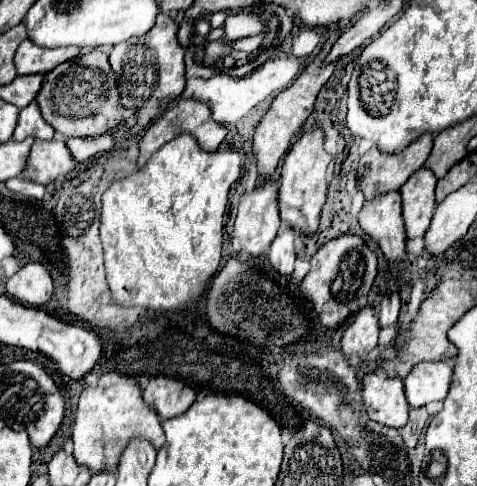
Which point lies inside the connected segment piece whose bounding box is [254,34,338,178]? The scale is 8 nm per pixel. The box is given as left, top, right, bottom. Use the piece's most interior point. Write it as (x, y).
(290, 108)

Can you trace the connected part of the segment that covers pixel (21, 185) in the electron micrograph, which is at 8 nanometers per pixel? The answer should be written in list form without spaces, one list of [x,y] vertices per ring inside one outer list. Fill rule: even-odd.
[[[14,178],[14,180],[8,180],[6,186],[12,190],[12,192],[18,192],[22,196],[30,196],[30,198],[36,198],[36,200],[42,200],[44,194],[46,194],[46,188],[40,186],[40,184],[34,184],[34,182],[26,182],[22,178]]]

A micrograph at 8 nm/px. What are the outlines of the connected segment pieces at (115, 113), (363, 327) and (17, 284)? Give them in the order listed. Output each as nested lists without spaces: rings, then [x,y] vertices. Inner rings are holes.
[[[92,48],[78,56],[78,60],[68,60],[56,70],[44,76],[42,90],[36,96],[42,110],[42,118],[62,136],[102,136],[118,128],[126,118],[126,108],[122,108],[116,76],[110,68],[108,54],[100,48]]]
[[[370,306],[358,310],[342,336],[342,354],[346,358],[356,354],[360,360],[364,360],[378,346],[378,330],[376,310]]]
[[[26,262],[14,276],[8,278],[6,292],[28,306],[46,304],[52,296],[50,272],[40,262]]]

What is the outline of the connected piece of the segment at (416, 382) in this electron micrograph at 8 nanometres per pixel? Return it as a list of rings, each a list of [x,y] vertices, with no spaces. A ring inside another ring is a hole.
[[[420,362],[406,378],[404,390],[412,408],[426,406],[434,400],[444,400],[452,380],[452,364],[446,362]]]

